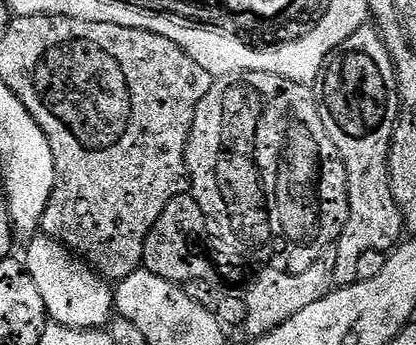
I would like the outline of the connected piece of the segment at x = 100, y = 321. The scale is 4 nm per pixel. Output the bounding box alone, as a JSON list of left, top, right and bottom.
[23,235,115,329]

